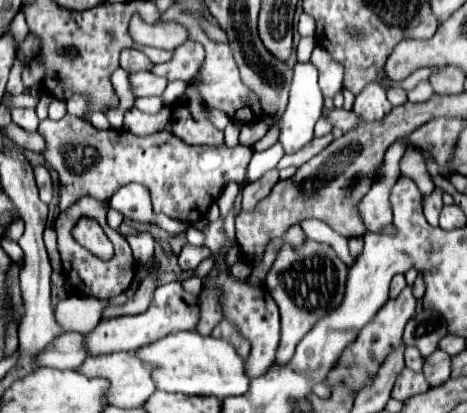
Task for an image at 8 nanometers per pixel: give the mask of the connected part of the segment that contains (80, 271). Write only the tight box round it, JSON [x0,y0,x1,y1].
[54,196,134,300]

